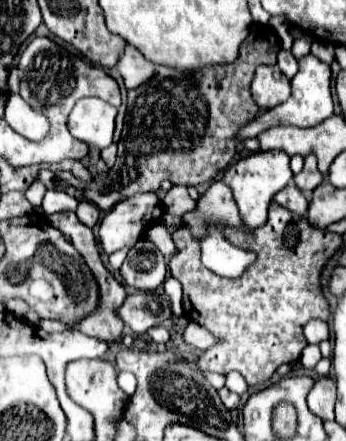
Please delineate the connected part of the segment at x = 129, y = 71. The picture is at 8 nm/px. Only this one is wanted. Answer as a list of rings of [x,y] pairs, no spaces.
[[[128,44],[116,64],[116,70],[124,78],[124,86],[130,90],[138,84],[144,84],[154,74],[154,64],[146,60],[134,46]]]

